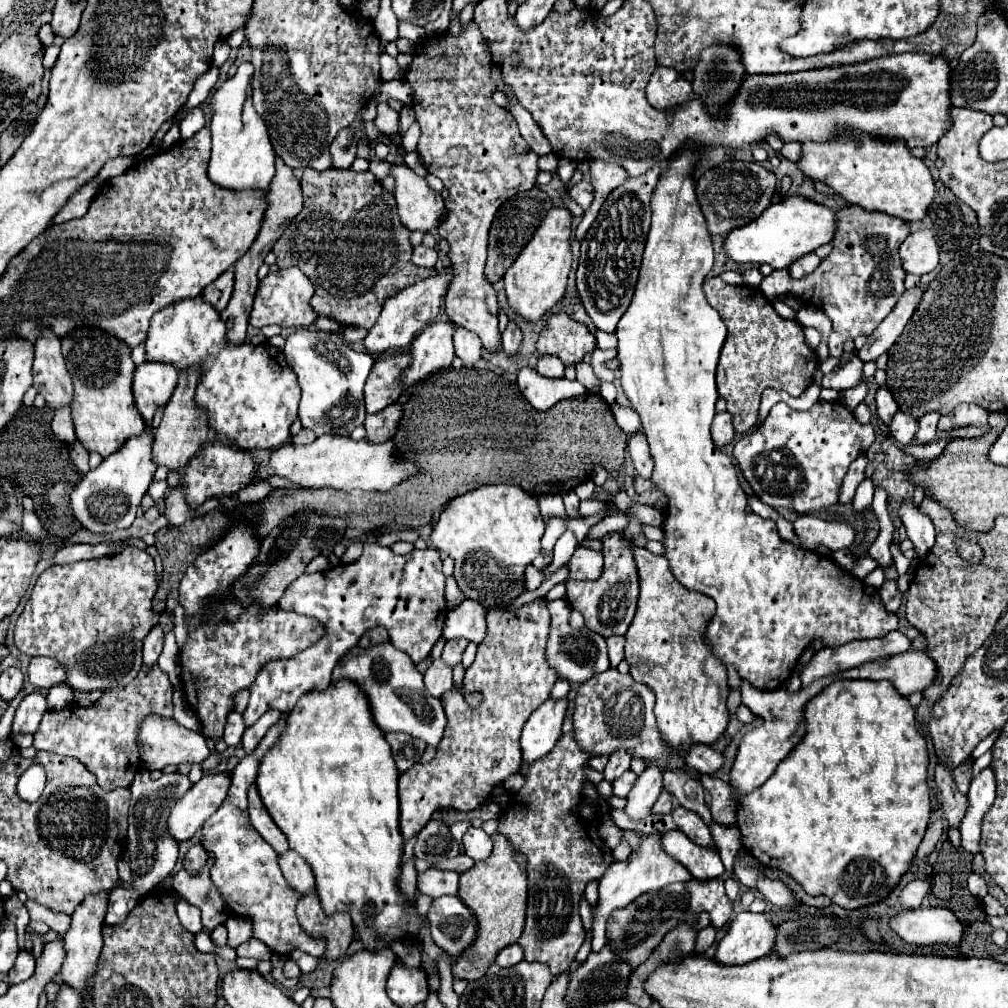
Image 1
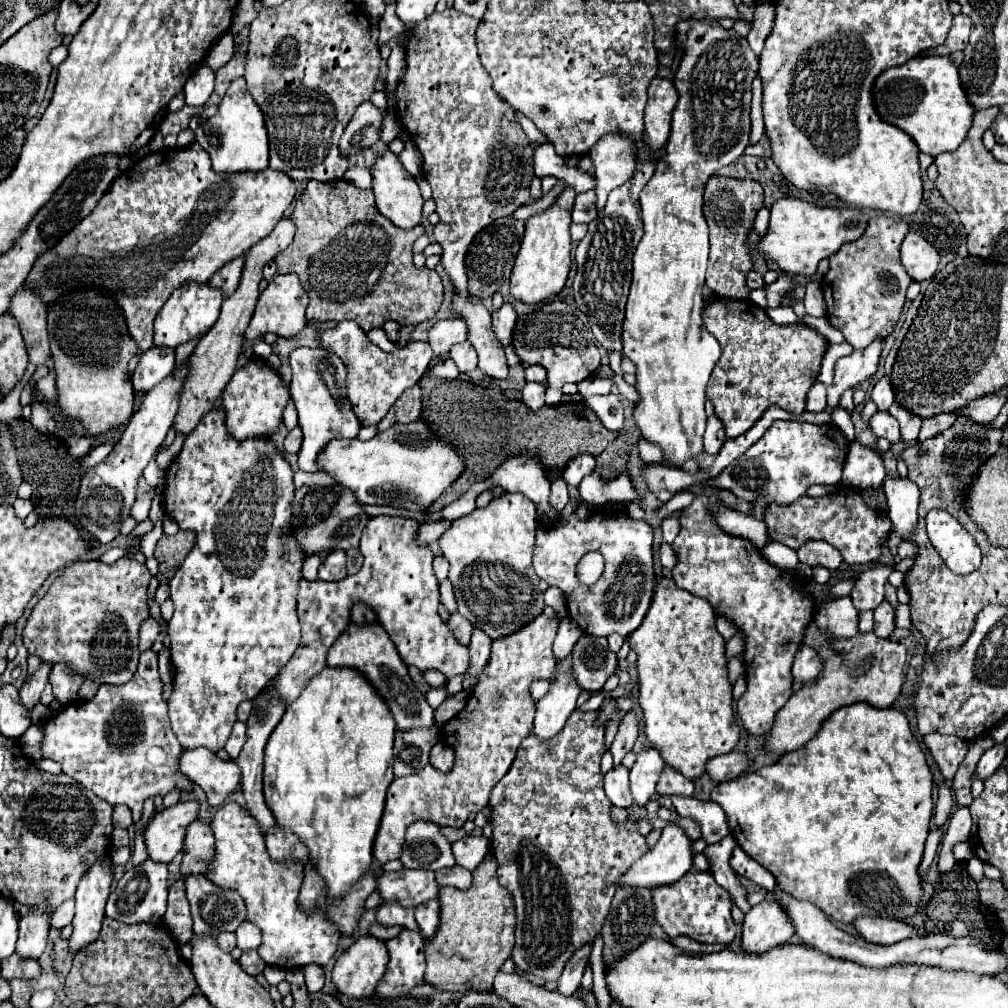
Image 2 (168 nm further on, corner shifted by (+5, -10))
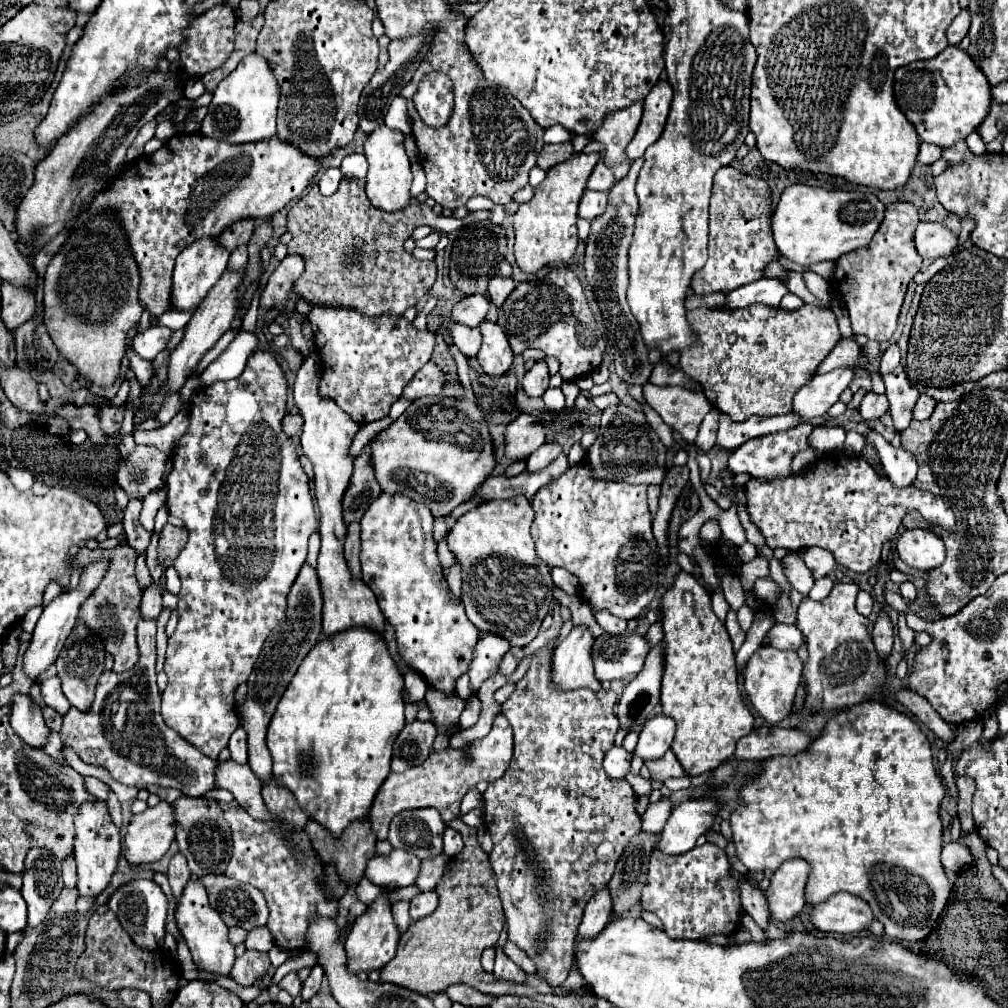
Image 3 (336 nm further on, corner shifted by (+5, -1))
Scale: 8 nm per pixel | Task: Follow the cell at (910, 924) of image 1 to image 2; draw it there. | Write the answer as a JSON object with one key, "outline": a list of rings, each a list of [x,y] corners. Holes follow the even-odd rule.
{"outline":[[[860,915],[856,921],[852,921],[852,925],[862,939],[874,945],[892,945],[914,935],[914,927],[902,921],[870,917],[870,915],[864,915],[864,917]]]}

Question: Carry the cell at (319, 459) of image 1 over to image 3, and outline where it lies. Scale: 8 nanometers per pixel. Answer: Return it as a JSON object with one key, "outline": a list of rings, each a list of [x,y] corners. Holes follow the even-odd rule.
{"outline":[[[450,394],[426,396],[420,400],[414,400],[398,420],[394,420],[386,430],[374,434],[374,438],[368,442],[370,444],[370,466],[374,468],[380,490],[384,494],[402,494],[420,504],[426,504],[434,512],[434,518],[436,518],[434,522],[436,544],[440,544],[440,540],[446,534],[444,516],[450,514],[458,504],[466,502],[494,468],[490,426],[484,420],[486,418],[482,416],[482,410],[478,408],[476,400],[450,396]],[[428,474],[432,474],[438,482],[428,482]]]}

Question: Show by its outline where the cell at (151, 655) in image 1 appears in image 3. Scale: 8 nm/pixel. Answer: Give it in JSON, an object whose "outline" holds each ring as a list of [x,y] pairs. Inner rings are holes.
{"outline":[[[148,586],[142,596],[142,620],[158,620],[162,612],[162,596],[154,586]]]}

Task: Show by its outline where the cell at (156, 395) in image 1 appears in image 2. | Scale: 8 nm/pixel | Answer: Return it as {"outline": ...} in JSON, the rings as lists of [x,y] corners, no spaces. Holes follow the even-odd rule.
{"outline":[[[150,347],[150,351],[144,351],[132,379],[136,393],[148,393],[154,385],[170,375],[174,365],[176,353],[168,347]]]}

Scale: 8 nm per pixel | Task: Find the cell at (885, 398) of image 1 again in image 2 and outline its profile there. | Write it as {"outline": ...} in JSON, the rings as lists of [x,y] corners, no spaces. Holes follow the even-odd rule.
{"outline":[[[884,375],[872,389],[870,393],[872,401],[878,405],[878,409],[882,411],[888,411],[888,407],[894,403],[894,391],[892,391],[892,383],[890,383],[890,377]]]}

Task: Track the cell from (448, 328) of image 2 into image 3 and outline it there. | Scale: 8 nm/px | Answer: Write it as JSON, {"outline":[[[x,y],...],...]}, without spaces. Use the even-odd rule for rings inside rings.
{"outline":[[[474,294],[474,296],[466,296],[462,298],[454,308],[452,308],[452,322],[456,324],[466,324],[466,326],[478,326],[478,322],[482,322],[482,318],[486,318],[488,314],[488,306],[490,300],[482,294]]]}

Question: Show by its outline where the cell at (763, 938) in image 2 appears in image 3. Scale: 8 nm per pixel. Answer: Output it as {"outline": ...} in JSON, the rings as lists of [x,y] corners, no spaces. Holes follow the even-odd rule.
{"outline":[[[802,860],[786,862],[786,866],[774,872],[768,890],[764,890],[770,920],[788,922],[802,912],[806,904],[804,900],[806,878],[808,878],[808,866]]]}

